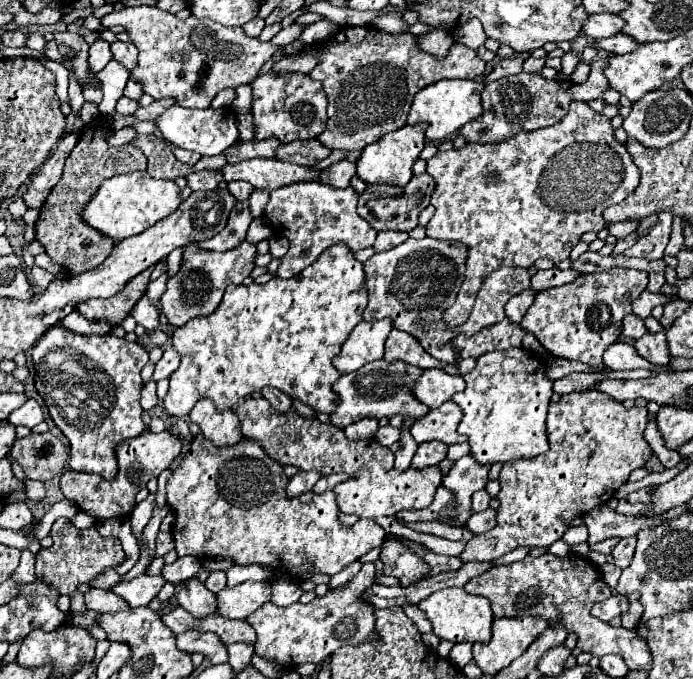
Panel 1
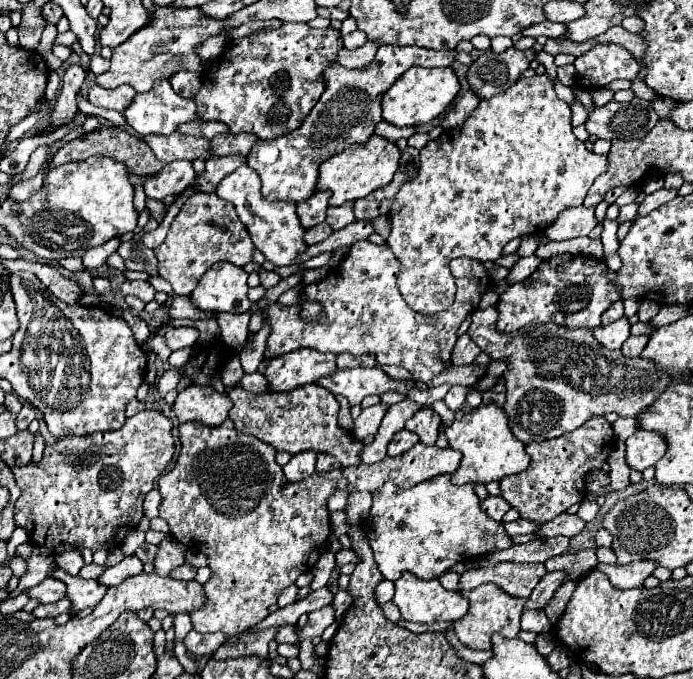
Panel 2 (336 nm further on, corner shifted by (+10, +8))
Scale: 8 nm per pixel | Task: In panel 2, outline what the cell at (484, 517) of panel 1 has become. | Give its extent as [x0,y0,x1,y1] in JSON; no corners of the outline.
[504,520,538,536]

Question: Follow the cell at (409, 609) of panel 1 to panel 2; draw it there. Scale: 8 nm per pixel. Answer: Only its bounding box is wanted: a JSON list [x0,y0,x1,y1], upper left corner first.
[366,474,514,582]

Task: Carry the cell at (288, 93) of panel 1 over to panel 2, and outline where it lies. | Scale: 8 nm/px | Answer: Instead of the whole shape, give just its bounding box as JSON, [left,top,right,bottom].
[192,24,342,138]

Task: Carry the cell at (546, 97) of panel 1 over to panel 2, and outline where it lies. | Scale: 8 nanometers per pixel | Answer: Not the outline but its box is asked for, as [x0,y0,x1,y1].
[468,46,536,100]

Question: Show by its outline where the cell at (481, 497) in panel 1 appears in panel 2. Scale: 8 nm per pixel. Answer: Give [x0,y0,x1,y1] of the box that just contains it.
[482,496,510,520]

